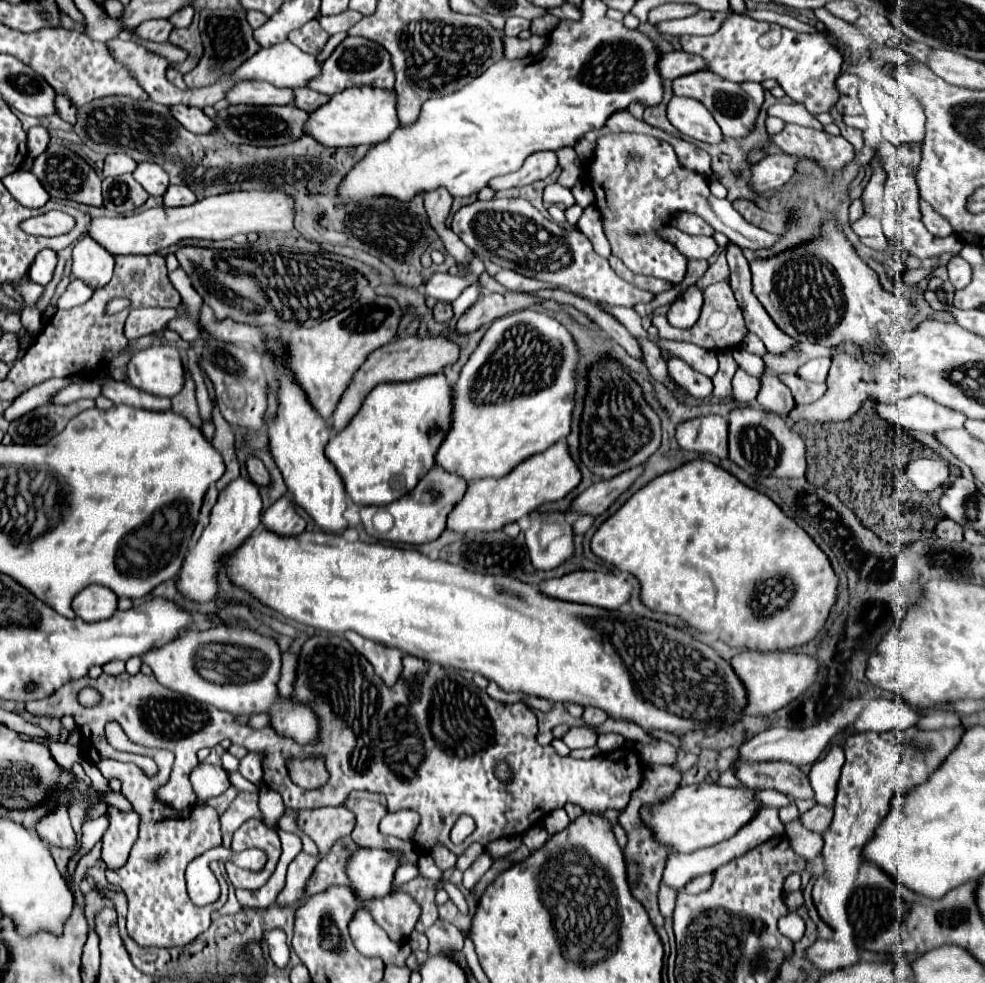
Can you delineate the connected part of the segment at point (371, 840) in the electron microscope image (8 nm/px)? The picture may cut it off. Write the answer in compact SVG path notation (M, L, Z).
M347 798L343 802L347 810L355 814L355 828L351 832L351 838L357 846L367 846L367 848L381 848L387 852L399 852L399 866L403 864L417 864L417 850L415 846L409 848L407 842L401 842L395 836L385 836L379 832L379 822L387 814L385 806L379 802L371 800L353 800Z

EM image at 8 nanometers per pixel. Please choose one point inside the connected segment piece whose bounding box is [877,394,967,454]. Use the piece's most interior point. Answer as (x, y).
(919, 416)

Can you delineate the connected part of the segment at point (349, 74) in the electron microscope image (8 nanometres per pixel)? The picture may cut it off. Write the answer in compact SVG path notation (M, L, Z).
M349 36L333 50L333 56L329 60L325 60L325 72L321 72L321 76L317 80L313 80L313 84L309 84L309 86L315 92L333 96L351 86L373 86L373 88L381 88L381 90L393 90L393 84L395 84L395 70L393 70L389 52L373 40Z

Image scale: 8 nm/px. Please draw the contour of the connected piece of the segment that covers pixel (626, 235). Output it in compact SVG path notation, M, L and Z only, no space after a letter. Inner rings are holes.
M621 132L601 136L593 150L591 162L585 164L585 178L595 194L595 208L601 214L605 236L611 244L611 254L635 274L655 276L679 284L687 272L687 258L659 236L659 230L669 226L679 212L701 216L717 232L741 248L767 248L777 242L777 234L755 228L735 212L727 198L715 198L709 192L709 182L697 172L683 168L673 148L653 136Z

